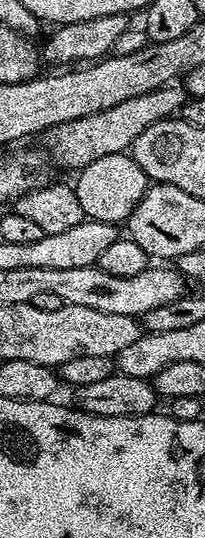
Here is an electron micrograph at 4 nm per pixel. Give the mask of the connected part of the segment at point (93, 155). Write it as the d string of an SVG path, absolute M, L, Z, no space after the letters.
M173 83L161 89L146 91L142 95L133 95L122 103L114 103L114 107L106 111L98 111L82 119L70 119L70 123L58 123L42 134L42 141L48 148L47 156L53 162L56 160L64 169L79 171L94 163L94 159L102 159L102 155L128 153L134 139L138 139L146 127L154 127L154 123L175 118L189 100L187 88L183 84Z

